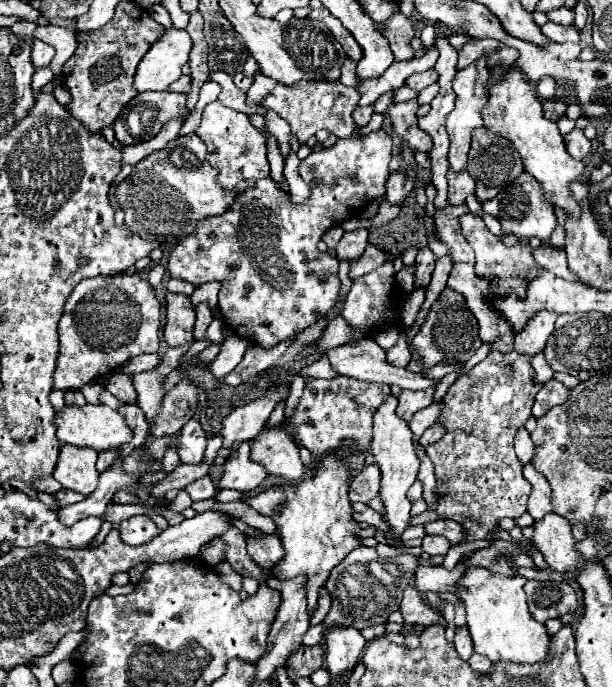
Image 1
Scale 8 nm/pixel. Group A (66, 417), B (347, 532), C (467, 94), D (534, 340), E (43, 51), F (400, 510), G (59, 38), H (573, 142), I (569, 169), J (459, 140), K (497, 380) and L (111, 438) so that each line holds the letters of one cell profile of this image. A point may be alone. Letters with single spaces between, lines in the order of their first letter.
A L
B
C J
D
E
F
G
H
I
K

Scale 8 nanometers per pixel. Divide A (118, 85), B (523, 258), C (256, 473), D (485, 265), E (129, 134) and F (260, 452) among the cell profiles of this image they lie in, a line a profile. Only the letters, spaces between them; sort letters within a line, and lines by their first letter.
A
B D
C
E
F

